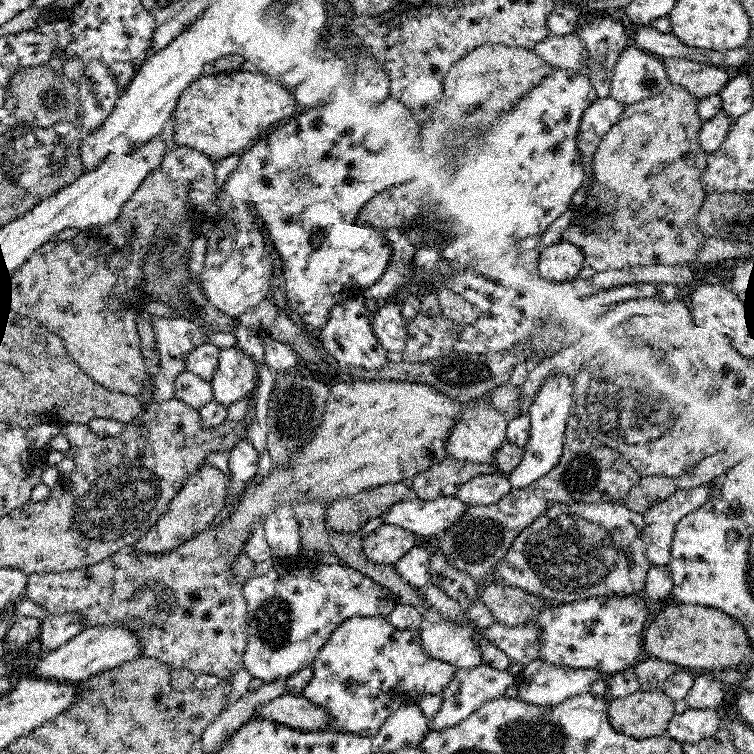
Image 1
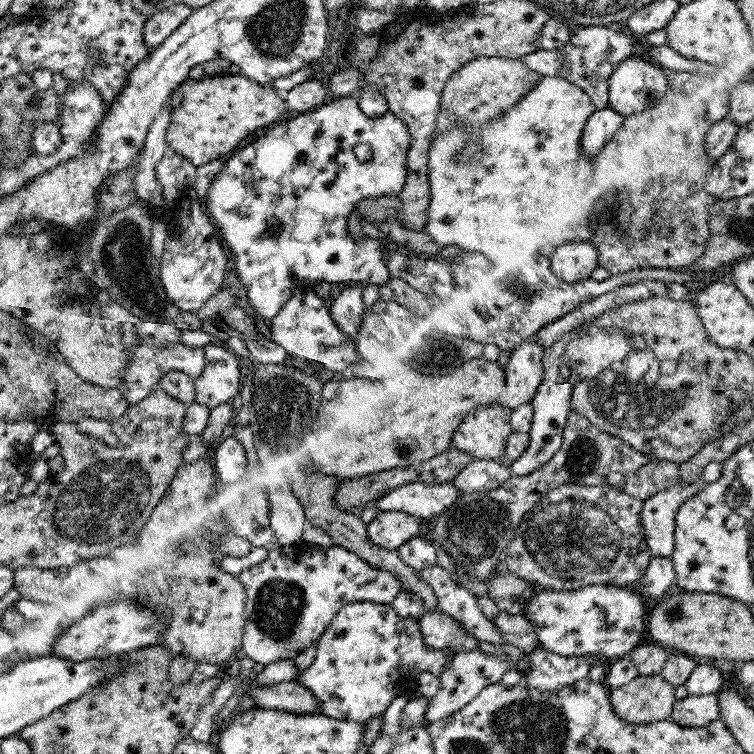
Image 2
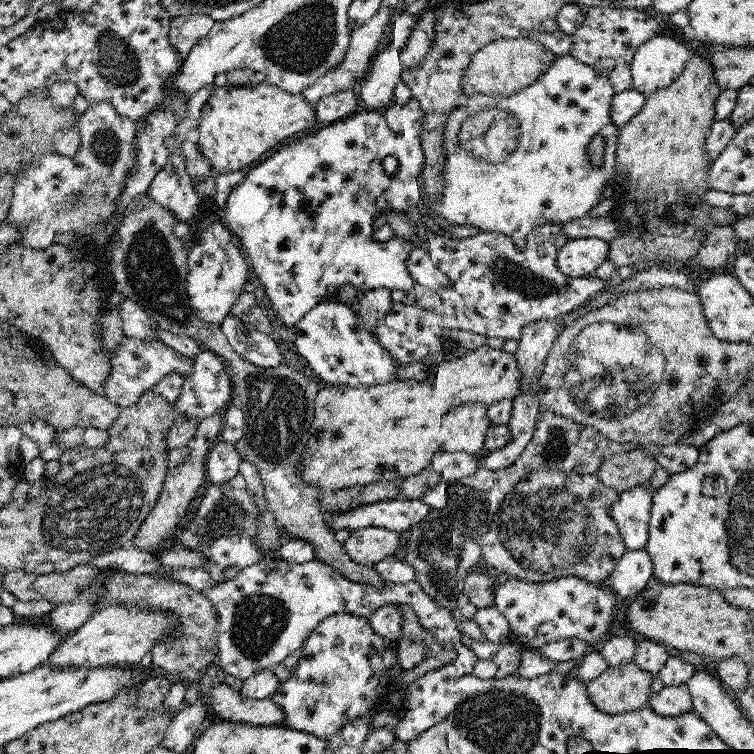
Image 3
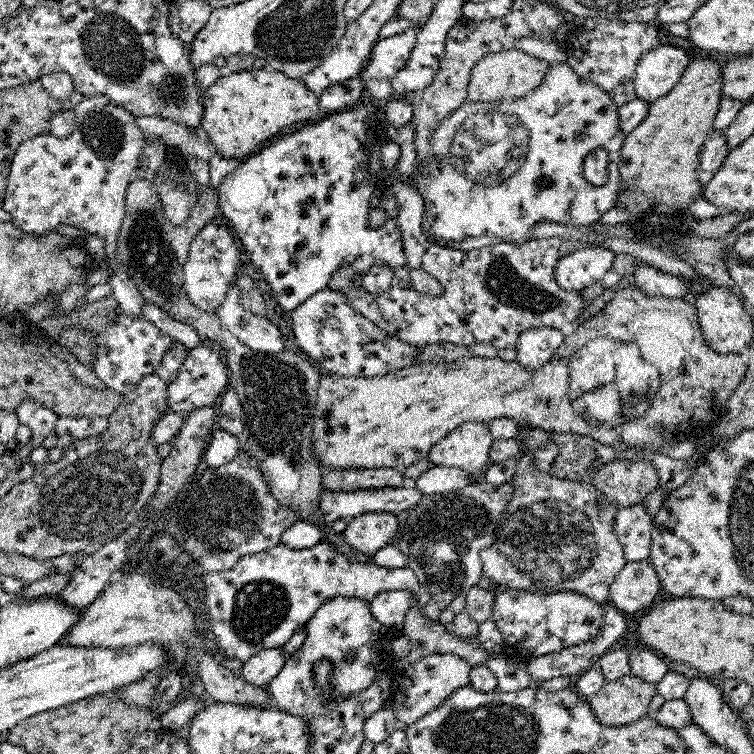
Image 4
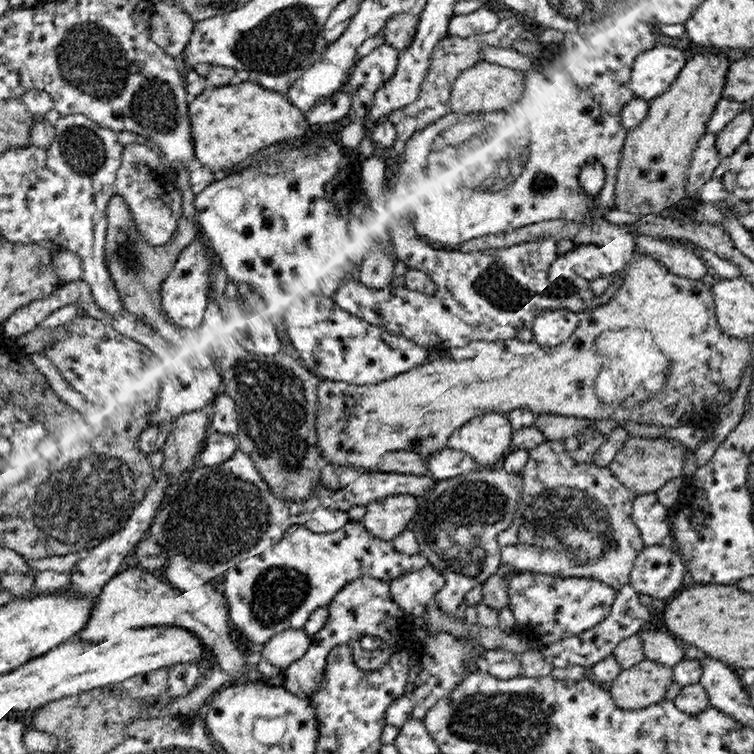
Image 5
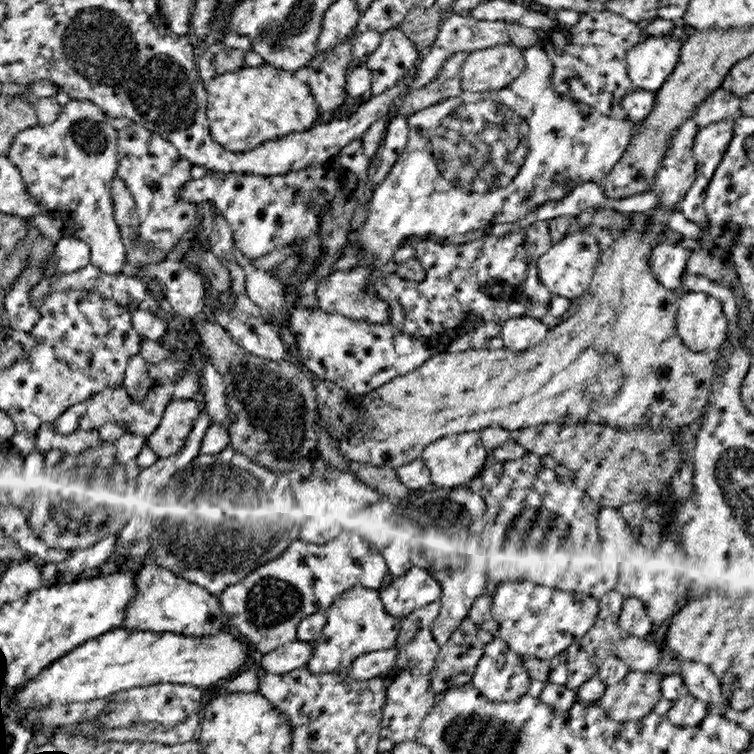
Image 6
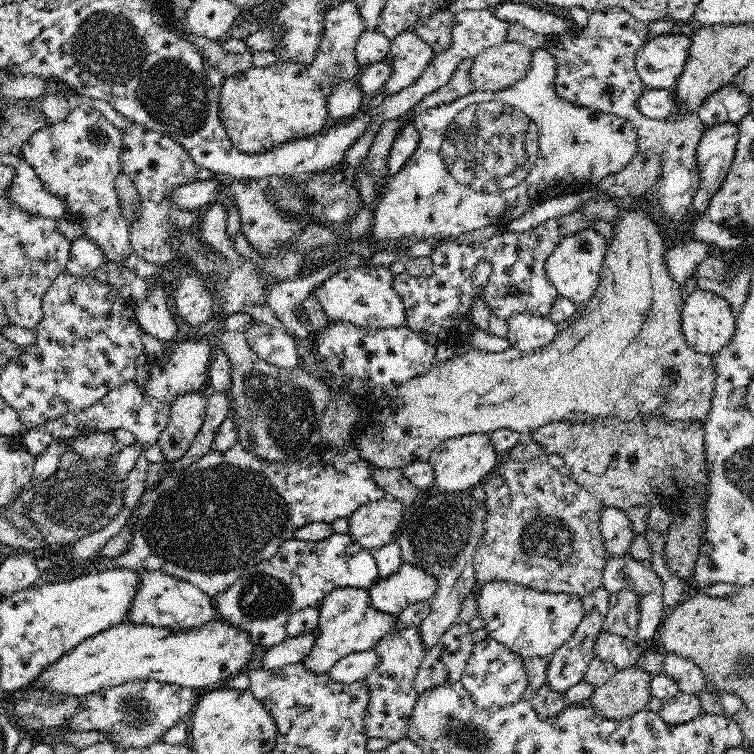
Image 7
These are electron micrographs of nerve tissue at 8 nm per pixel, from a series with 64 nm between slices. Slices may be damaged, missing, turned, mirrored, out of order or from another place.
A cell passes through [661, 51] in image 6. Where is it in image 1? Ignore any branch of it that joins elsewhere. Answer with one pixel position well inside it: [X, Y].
[637, 75]

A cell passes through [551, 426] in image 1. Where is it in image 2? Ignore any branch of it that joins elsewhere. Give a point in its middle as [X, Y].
[523, 372]

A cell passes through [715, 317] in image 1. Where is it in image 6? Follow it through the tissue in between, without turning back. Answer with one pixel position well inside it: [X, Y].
[702, 326]

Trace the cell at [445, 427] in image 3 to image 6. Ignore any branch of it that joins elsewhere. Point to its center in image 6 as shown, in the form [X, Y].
[453, 461]

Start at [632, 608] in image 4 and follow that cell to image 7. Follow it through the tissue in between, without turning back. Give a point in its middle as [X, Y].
[622, 572]

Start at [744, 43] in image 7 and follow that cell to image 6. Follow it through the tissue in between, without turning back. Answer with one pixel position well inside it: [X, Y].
[704, 60]

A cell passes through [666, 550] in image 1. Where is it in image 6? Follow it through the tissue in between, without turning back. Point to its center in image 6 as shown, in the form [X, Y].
[612, 529]

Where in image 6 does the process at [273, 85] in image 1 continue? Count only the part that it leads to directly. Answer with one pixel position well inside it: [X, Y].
[244, 107]

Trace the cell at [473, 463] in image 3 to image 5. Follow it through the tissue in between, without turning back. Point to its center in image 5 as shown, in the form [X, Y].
[445, 464]

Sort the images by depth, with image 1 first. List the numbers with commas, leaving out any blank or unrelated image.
1, 2, 3, 4, 5, 6, 7

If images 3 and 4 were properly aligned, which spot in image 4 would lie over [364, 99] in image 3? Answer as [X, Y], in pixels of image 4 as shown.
[363, 86]

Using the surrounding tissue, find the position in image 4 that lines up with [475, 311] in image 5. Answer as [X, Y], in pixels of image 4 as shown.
[479, 308]

